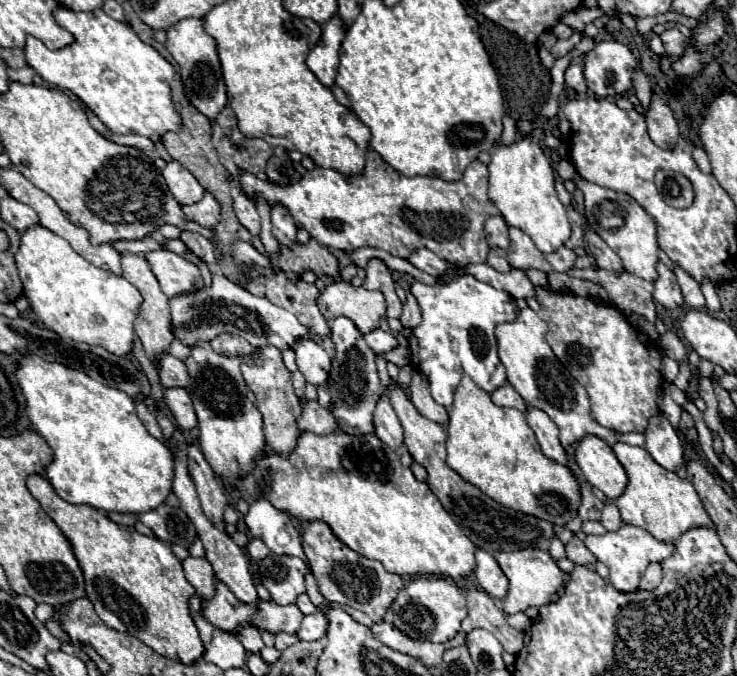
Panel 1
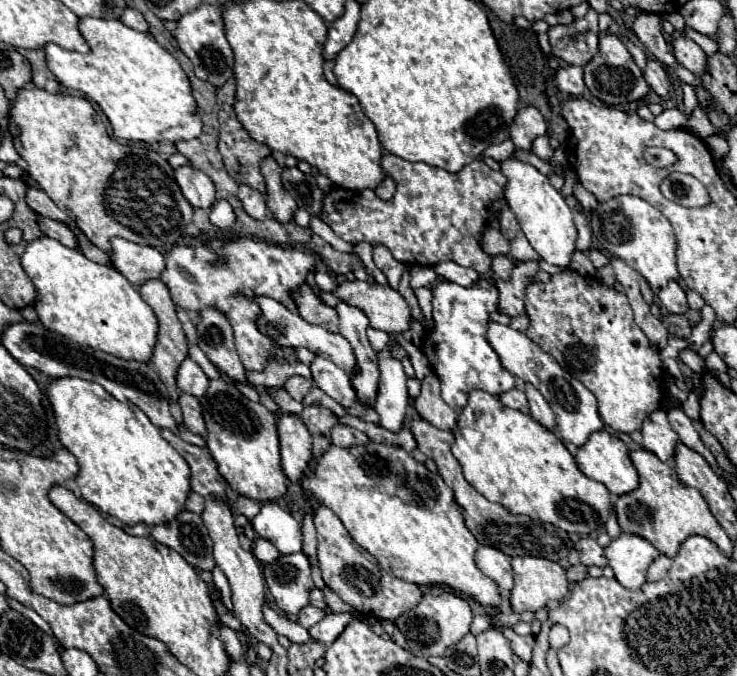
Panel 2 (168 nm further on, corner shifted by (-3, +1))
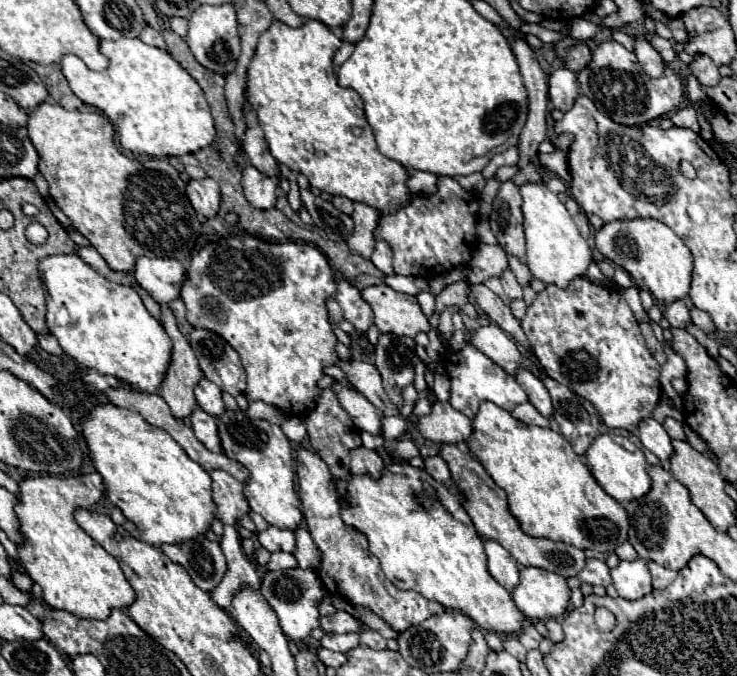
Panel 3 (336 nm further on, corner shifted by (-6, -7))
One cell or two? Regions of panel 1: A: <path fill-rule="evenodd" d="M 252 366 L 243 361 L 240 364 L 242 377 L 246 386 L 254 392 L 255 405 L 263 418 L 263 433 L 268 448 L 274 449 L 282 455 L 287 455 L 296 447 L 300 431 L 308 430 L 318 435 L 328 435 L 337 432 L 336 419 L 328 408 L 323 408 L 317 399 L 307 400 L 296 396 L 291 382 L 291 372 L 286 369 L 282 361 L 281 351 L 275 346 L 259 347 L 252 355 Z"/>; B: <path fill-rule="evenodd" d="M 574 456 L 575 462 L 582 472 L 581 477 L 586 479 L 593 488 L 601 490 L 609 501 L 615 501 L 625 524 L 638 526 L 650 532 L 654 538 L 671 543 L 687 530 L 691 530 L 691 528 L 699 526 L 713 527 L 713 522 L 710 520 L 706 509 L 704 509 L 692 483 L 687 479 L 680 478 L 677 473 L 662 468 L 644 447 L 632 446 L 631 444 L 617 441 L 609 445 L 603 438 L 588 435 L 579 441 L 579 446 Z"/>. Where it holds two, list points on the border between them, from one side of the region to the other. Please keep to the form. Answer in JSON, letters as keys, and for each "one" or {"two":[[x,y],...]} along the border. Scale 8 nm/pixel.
{"A":{"two":[[301,399],[299,402],[300,412],[295,419],[296,425],[300,430]]},"B":{"two":[[611,445],[611,449],[627,478],[625,487],[615,498],[615,501]]}}

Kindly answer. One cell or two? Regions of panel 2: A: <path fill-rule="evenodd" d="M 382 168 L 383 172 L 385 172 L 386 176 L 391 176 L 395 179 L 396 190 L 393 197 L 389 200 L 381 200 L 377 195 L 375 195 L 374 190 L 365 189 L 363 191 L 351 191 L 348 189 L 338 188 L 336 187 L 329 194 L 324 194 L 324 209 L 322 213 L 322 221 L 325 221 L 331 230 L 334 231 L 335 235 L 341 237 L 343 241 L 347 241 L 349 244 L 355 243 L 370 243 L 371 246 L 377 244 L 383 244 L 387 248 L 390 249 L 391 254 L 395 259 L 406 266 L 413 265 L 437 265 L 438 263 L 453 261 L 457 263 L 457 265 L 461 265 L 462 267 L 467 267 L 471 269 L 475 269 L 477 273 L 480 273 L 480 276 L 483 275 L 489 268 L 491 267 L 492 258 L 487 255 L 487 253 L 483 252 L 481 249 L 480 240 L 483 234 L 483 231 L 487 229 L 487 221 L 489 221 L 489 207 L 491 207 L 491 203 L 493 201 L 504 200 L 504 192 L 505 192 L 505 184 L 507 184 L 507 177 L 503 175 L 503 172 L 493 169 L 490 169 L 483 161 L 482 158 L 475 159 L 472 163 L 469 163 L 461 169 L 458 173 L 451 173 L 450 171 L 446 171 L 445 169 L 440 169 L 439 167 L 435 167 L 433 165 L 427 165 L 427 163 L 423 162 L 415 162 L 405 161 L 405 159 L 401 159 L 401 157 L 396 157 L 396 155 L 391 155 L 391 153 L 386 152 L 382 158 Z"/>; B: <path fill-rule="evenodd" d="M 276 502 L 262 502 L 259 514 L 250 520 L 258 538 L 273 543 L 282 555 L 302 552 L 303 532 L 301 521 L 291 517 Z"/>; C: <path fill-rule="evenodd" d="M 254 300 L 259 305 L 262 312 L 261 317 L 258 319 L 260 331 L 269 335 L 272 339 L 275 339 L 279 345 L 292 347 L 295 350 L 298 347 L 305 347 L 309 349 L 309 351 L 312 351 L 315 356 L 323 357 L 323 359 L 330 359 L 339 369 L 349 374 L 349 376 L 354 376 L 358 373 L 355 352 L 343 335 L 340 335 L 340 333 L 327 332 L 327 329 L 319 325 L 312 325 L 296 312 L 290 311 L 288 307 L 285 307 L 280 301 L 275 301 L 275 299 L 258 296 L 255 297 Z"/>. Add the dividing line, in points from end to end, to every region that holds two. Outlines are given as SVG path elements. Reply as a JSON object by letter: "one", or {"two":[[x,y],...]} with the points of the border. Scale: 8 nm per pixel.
{"A":"one","B":"one","C":"one"}

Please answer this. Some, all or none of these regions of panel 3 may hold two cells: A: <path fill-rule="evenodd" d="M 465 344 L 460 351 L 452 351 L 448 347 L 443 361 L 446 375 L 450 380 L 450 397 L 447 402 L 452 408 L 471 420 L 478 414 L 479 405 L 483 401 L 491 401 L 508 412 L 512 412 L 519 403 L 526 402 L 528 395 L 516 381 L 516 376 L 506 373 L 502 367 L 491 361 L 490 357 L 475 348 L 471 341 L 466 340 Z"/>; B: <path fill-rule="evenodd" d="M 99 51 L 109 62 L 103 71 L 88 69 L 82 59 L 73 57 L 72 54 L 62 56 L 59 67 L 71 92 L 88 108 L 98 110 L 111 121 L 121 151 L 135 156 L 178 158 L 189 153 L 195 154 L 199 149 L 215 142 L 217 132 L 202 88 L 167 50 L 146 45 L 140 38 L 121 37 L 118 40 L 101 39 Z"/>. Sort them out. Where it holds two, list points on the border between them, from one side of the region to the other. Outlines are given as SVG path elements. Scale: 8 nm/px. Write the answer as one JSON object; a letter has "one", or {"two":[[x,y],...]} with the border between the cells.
{"A":"one","B":"one"}

